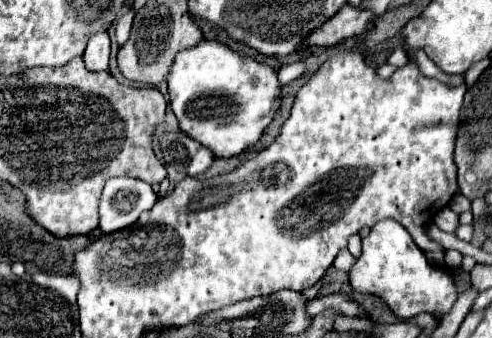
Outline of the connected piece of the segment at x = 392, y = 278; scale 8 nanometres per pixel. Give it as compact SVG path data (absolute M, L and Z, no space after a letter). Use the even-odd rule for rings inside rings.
M380 220L362 240L362 256L352 268L350 284L358 292L378 294L380 298L384 298L384 302L398 318L414 318L420 312L442 318L450 312L456 300L452 298L452 290L454 296L458 296L452 274L442 270L440 266L432 266L424 252L414 244L406 228L402 228L394 220Z

